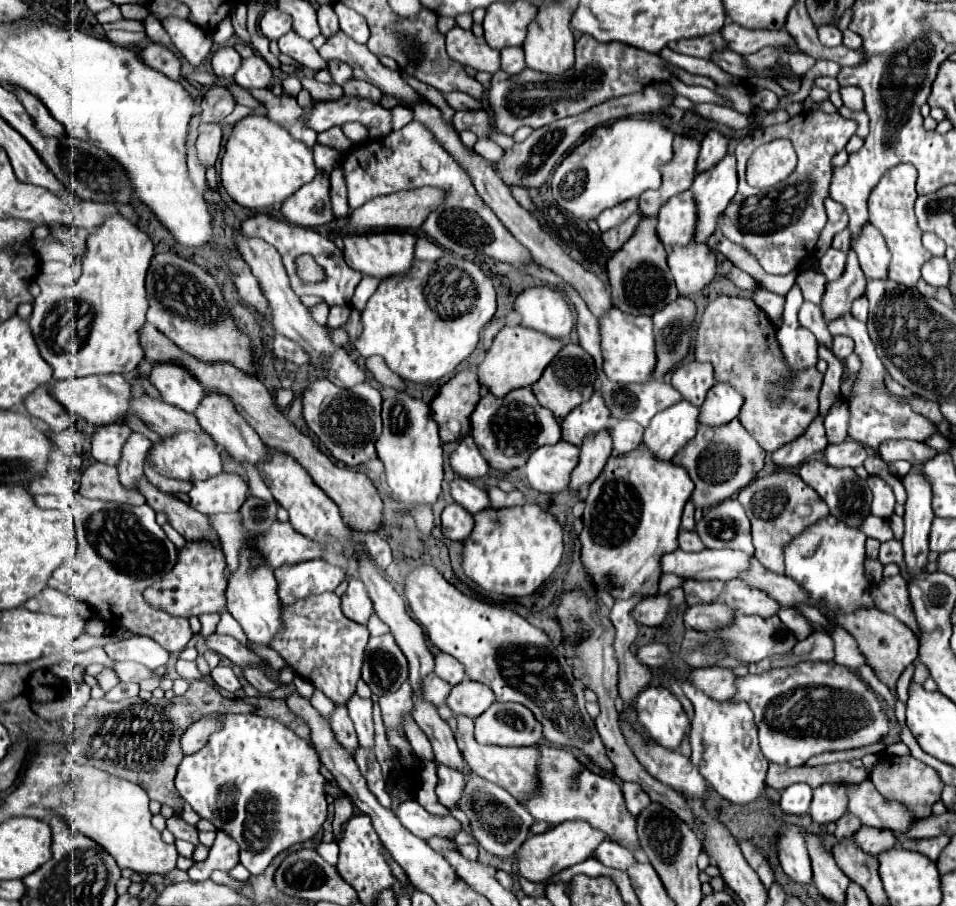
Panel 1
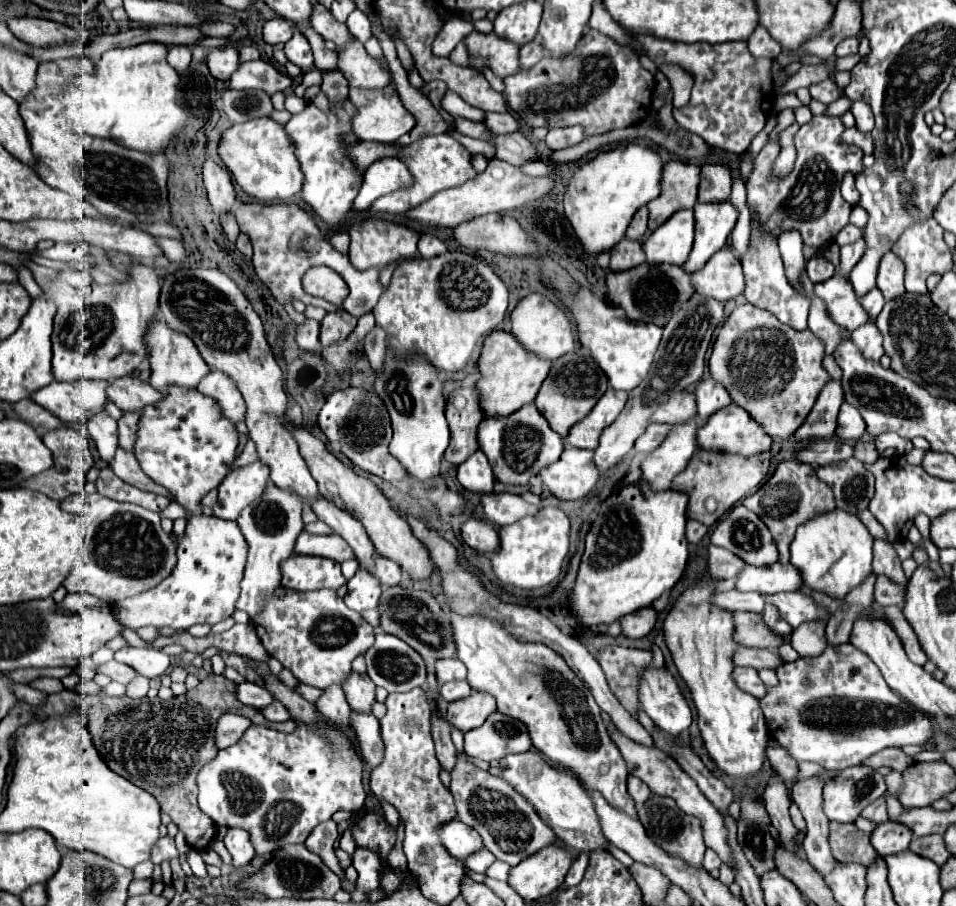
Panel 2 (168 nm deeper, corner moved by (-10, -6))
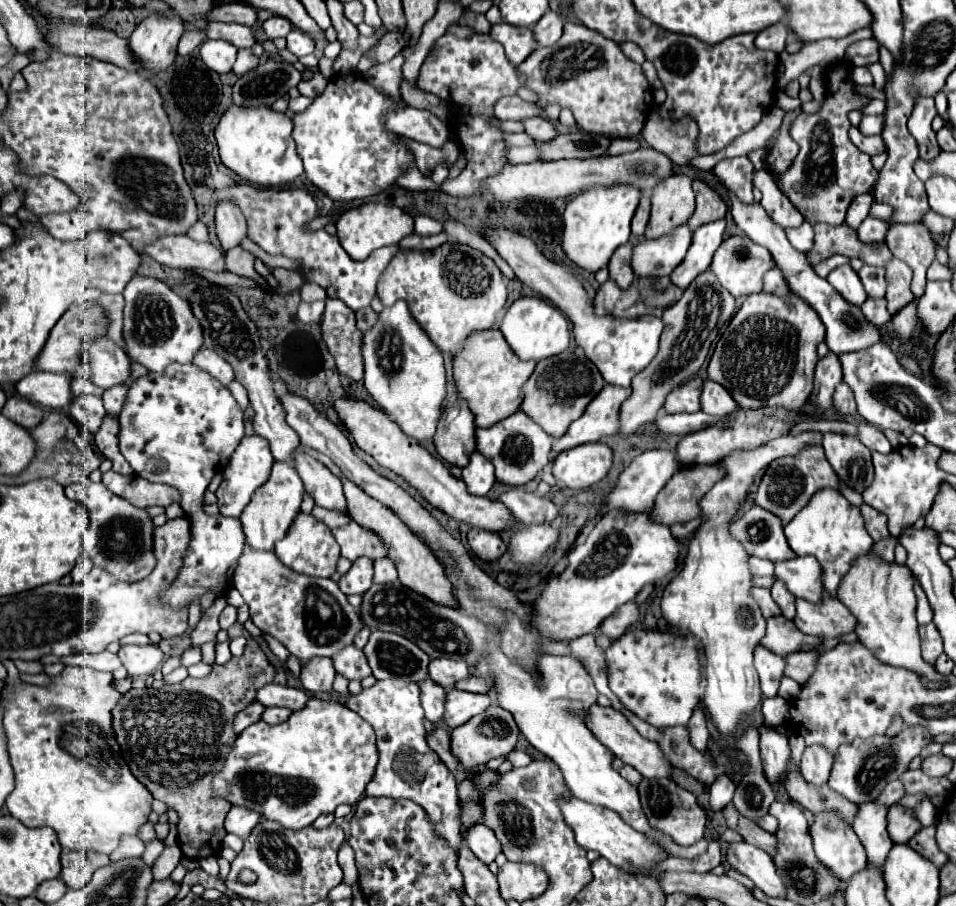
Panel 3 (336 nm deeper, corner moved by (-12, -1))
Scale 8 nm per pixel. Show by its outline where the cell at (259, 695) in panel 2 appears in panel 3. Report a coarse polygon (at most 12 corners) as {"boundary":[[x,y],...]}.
{"boundary":[[269,683],[257,691],[265,707],[299,711],[307,693]]}

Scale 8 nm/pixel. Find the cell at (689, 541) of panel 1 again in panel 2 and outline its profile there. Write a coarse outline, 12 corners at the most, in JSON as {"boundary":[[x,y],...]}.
{"boundary":[[709,546],[709,572],[737,578],[745,566],[739,556]]}

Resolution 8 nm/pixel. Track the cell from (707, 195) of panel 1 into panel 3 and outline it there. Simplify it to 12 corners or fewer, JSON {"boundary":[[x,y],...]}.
{"boundary":[[725,219],[701,225],[693,233],[687,257],[671,281],[687,287],[709,269],[723,241]]}

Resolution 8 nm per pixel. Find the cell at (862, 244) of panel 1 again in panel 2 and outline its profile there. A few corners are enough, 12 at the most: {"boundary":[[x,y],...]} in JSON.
{"boundary":[[893,252],[881,260],[877,288],[885,300],[905,294],[903,262]]}

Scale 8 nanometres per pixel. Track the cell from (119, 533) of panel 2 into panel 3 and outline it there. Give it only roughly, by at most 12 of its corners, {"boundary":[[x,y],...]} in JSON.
{"boundary":[[89,475],[65,487],[87,507],[82,553],[121,581],[155,569],[155,525]]}

